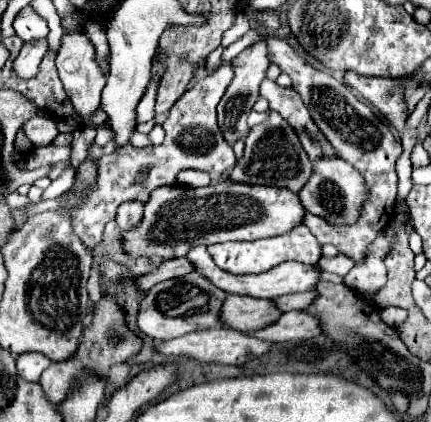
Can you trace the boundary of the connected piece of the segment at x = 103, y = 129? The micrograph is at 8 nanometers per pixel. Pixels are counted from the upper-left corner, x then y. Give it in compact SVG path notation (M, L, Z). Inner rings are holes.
M105 122L96 127L97 135L95 137L95 145L99 147L104 147L111 140L111 130L110 125Z

